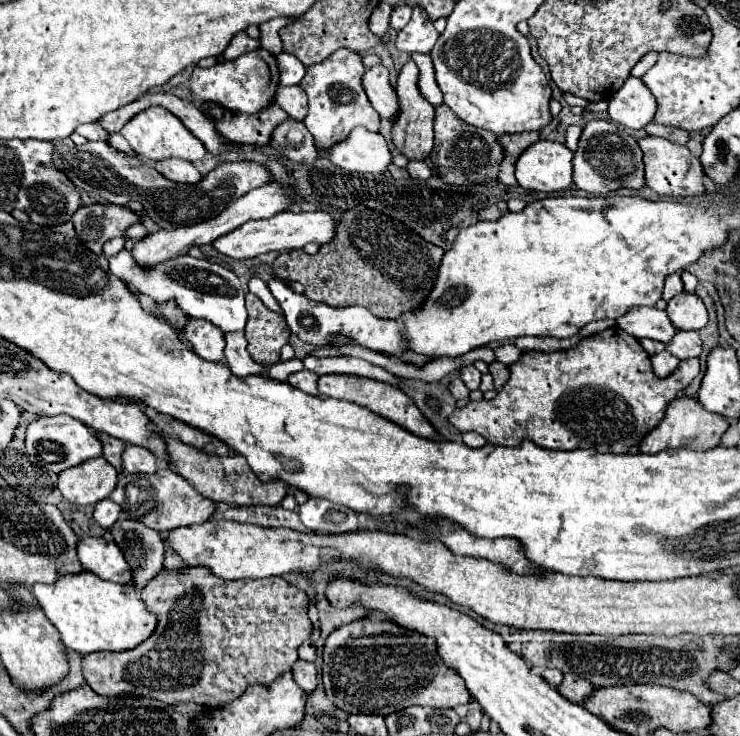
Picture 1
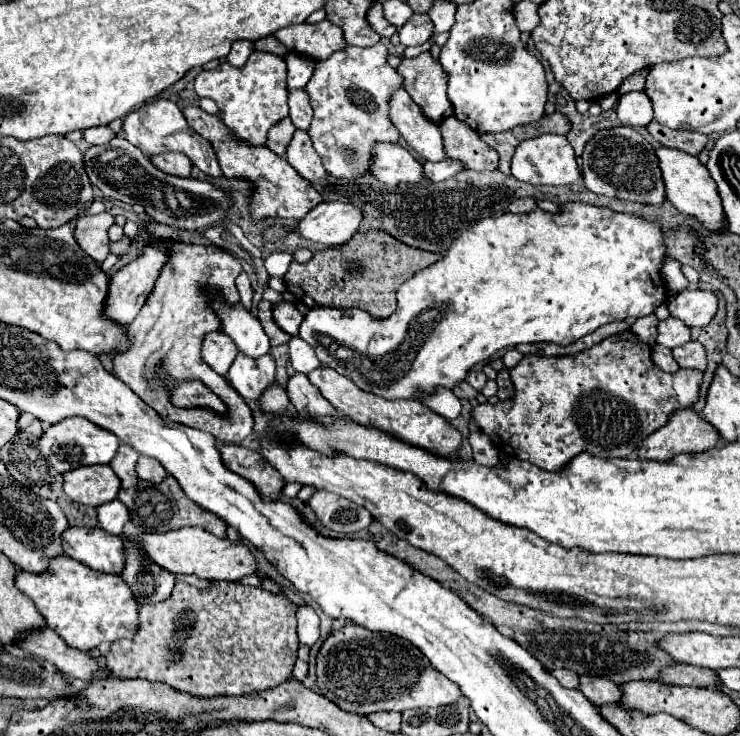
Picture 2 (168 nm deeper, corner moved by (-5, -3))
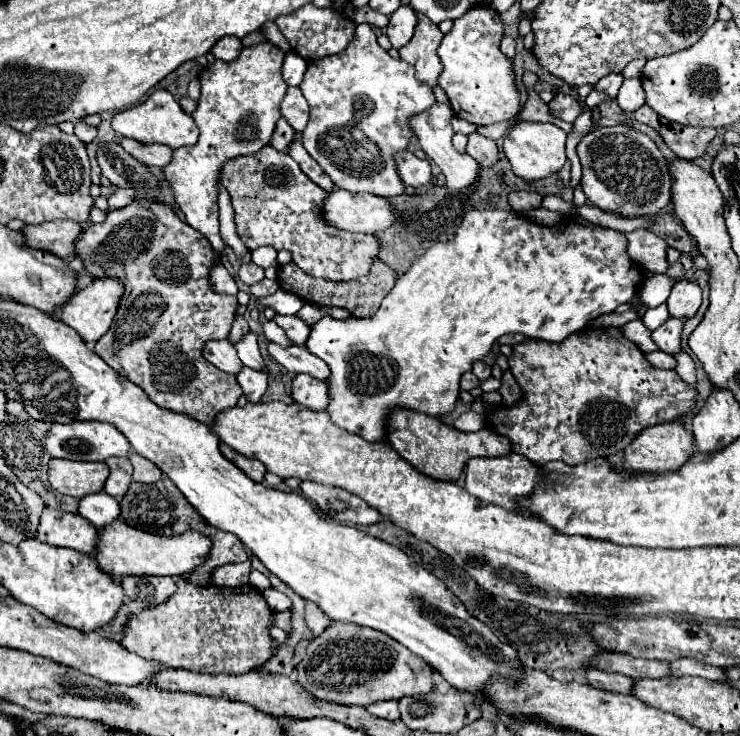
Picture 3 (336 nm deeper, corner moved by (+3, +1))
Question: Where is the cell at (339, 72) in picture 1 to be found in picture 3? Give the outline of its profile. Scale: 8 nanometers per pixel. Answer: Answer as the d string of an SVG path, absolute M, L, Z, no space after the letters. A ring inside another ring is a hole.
M358 25L356 37L348 47L336 55L326 55L308 65L300 89L310 105L310 121L304 129L304 147L318 161L324 173L334 181L336 187L350 193L374 193L374 195L402 195L404 183L396 175L392 155L404 151L412 131L408 127L408 117L426 111L436 97L428 85L420 85L414 77L414 67L402 59L392 59L376 41L370 25Z

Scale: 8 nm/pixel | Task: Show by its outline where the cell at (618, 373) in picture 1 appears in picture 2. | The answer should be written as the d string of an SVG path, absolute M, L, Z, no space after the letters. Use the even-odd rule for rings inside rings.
M632 331L612 335L576 355L524 355L520 365L508 371L516 395L510 401L500 401L496 405L478 405L472 411L472 419L500 453L530 461L546 471L564 469L580 453L592 453L602 459L628 457L650 433L666 425L674 411L688 409L698 401L698 387L702 381L702 373L696 373L694 369L678 369L676 373L656 369L650 359L650 347Z

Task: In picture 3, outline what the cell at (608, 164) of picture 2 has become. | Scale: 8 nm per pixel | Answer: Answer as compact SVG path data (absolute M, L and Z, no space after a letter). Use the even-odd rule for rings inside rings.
M614 125L598 127L578 143L582 163L582 189L594 207L628 217L656 215L670 203L670 173L664 155L644 133Z

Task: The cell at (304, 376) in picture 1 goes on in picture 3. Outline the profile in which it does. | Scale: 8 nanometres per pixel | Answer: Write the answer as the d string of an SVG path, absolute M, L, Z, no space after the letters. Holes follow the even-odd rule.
M296 375L292 381L292 399L312 411L326 411L330 401L328 385L310 375Z

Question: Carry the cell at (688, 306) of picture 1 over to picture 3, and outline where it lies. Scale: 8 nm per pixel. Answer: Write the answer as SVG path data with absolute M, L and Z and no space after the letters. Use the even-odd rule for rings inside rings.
M678 281L666 301L672 317L690 319L696 315L702 303L702 291L694 281Z

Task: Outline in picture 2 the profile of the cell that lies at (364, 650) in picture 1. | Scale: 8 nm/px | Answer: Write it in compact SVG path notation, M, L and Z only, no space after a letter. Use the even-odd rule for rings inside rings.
M352 623L332 631L322 643L316 657L316 685L340 709L360 715L450 705L462 697L456 683L432 669L414 645L388 633L368 633L368 629Z

